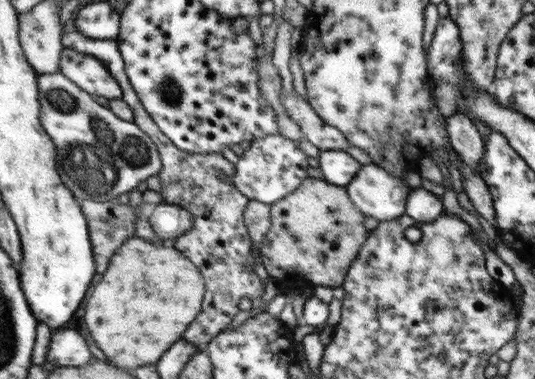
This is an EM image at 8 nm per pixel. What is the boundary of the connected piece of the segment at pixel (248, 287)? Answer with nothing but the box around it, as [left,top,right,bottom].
[62,21,263,349]

